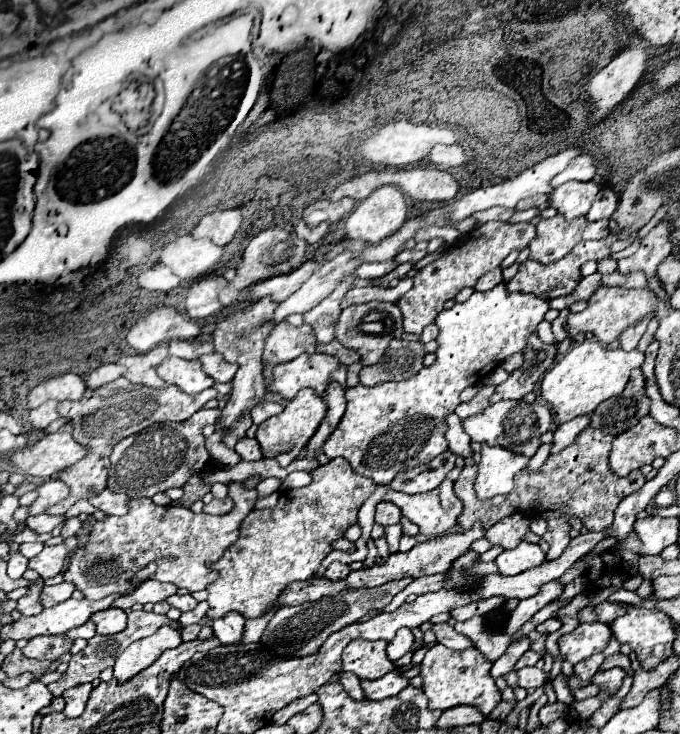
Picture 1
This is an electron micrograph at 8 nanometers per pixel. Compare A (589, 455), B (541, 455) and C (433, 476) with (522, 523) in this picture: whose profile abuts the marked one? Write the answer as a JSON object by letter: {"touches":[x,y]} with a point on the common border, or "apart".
{"A":{"touches":[507,517]},"B":"apart","C":"apart"}

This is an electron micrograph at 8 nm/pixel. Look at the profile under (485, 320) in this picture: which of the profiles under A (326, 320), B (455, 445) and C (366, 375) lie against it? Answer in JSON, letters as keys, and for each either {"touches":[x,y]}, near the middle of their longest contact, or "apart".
{"A":"apart","B":{"touches":[446,429]},"C":{"touches":[391,381]}}

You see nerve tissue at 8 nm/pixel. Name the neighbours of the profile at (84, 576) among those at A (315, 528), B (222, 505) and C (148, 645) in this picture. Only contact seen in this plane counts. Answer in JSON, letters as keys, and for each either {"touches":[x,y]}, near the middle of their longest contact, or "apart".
{"A":{"touches":[226,549]},"B":{"touches":[223,513]},"C":"apart"}

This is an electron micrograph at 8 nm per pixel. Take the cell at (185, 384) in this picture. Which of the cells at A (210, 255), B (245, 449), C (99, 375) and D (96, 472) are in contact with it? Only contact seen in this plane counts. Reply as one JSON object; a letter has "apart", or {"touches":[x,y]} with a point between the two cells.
{"A":"apart","B":"apart","C":"apart","D":{"touches":[183,391]}}

